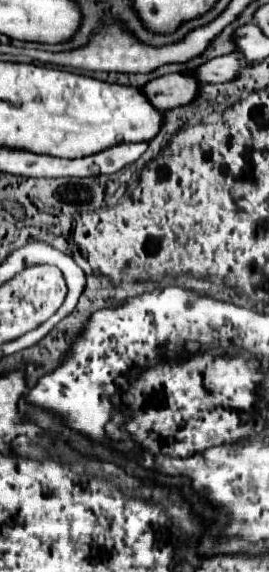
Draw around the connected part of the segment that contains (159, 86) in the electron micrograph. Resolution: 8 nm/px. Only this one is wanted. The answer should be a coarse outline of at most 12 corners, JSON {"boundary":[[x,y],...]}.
{"boundary":[[163,75],[141,91],[155,109],[187,105],[199,85],[187,75]]}

